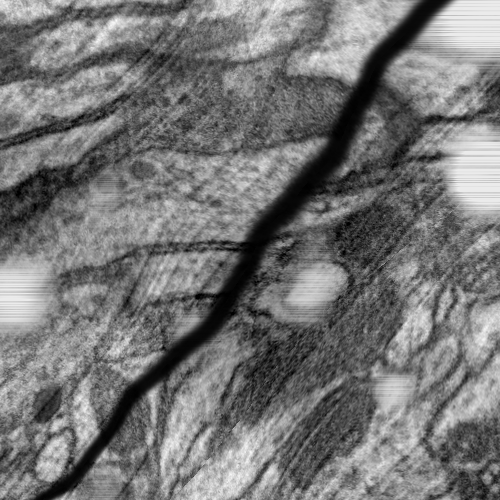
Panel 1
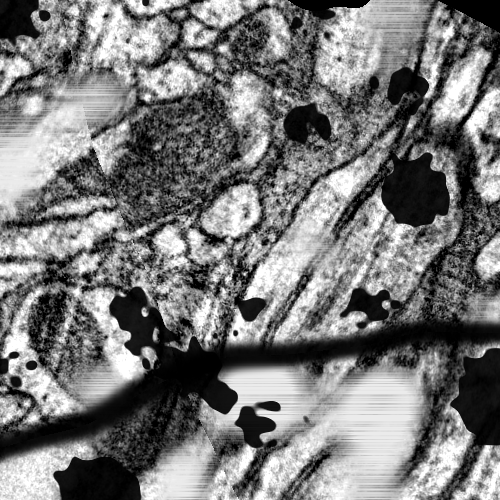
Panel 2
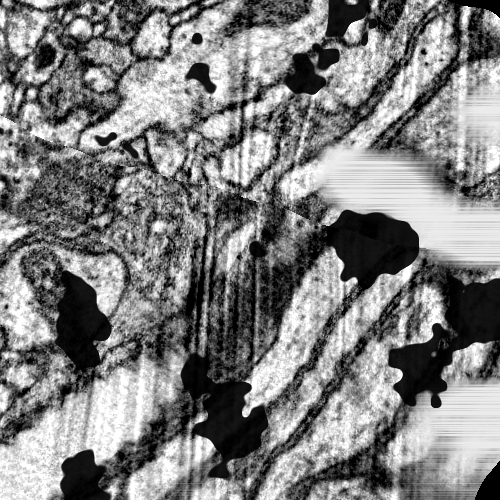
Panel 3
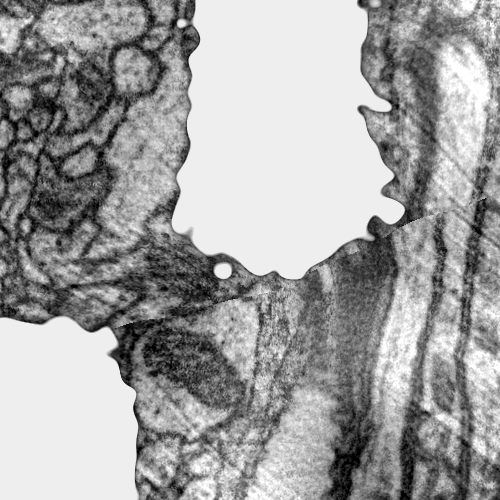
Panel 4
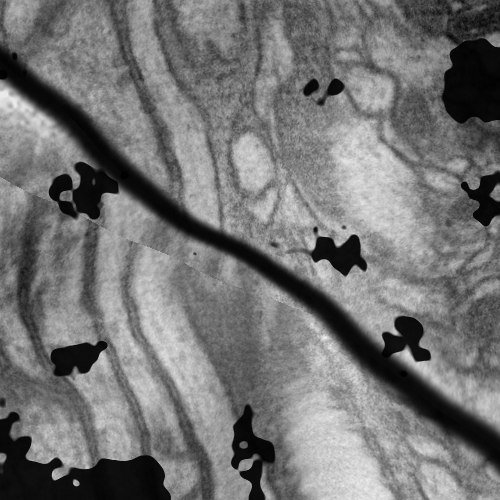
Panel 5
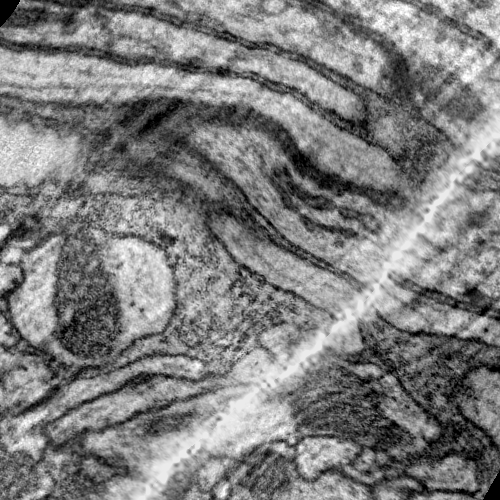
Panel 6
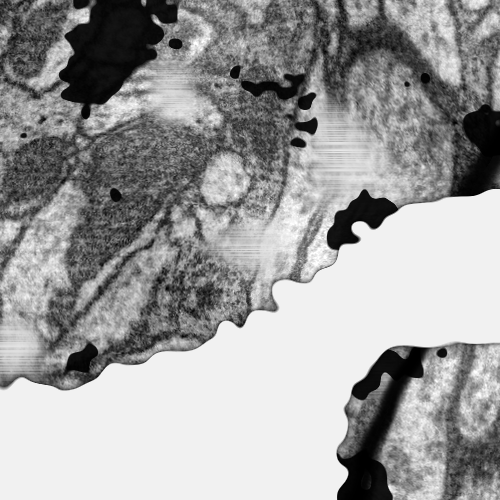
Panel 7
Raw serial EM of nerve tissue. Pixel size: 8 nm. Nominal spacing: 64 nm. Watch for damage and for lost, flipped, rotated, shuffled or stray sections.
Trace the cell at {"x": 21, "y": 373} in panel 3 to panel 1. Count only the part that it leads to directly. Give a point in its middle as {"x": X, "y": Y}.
{"x": 16, "y": 441}

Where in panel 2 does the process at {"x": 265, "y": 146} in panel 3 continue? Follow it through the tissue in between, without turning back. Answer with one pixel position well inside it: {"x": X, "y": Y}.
{"x": 234, "y": 212}

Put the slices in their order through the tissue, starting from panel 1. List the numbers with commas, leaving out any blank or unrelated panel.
1, 7, 2, 6, 5, 4, 3

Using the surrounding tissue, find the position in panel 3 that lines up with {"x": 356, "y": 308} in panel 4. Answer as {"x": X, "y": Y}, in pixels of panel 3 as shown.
{"x": 221, "y": 353}

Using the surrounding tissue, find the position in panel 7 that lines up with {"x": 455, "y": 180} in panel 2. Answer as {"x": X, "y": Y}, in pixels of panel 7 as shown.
{"x": 411, "y": 57}

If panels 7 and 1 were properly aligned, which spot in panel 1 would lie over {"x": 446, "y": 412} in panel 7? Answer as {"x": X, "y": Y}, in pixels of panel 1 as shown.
{"x": 62, "y": 76}

